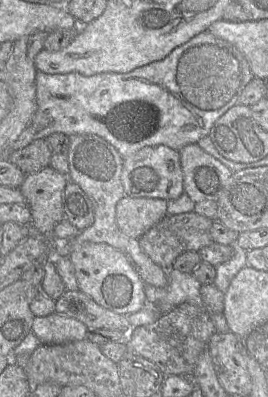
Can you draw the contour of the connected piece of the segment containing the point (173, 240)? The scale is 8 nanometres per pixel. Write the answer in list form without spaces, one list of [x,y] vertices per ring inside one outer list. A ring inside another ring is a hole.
[[[192,212],[176,215],[167,214],[157,224],[151,227],[139,239],[139,245],[143,252],[161,268],[168,270],[172,268],[175,259],[186,251],[199,251],[213,242],[210,229],[212,220]]]

